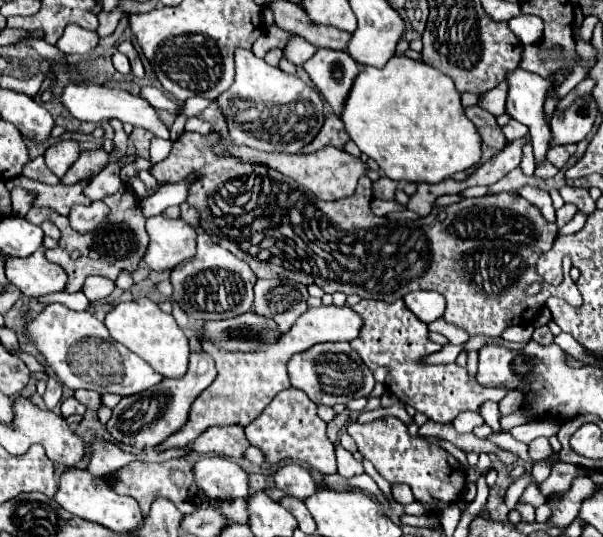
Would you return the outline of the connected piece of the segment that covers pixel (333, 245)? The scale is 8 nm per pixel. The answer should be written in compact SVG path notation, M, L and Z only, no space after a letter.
M185 131L173 143L169 157L151 165L149 173L159 181L159 185L181 183L189 175L197 175L197 179L189 183L187 203L199 211L201 227L217 245L247 261L259 279L281 277L303 285L317 283L327 293L343 291L347 295L355 293L363 299L381 299L387 303L401 299L409 291L431 289L443 293L447 301L443 319L465 329L469 337L501 337L501 333L511 325L533 325L535 315L545 307L545 301L553 297L551 287L543 287L537 295L527 295L525 289L537 281L537 259L553 247L557 225L547 223L541 211L519 195L497 193L463 199L447 207L433 207L427 217L415 221L391 221L387 217L377 217L369 209L369 197L373 197L373 181L369 177L359 181L357 191L351 197L319 201L311 191L299 187L271 167L263 167L261 163L243 163L241 159L235 159L235 155L215 155L211 143L219 143L217 131L211 131L209 135Z

